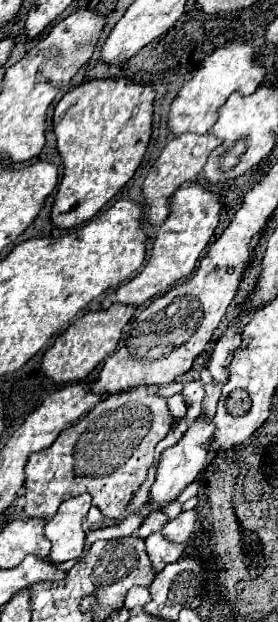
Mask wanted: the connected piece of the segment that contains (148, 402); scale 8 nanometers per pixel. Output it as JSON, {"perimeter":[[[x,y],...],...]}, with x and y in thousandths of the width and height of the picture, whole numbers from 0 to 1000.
{"perimeter":[[[500,621],[442,633],[385,637],[306,672],[234,688],[176,720],[104,733],[104,743],[90,749],[90,826],[112,833],[176,833],[198,826],[227,804],[313,791],[335,797],[335,810],[363,820],[378,833],[435,830],[450,810],[522,775],[529,756],[550,746],[550,723],[565,711],[586,707],[594,698],[615,691],[615,685],[622,672],[608,669],[601,646],[594,640],[558,633],[558,624]]]}

